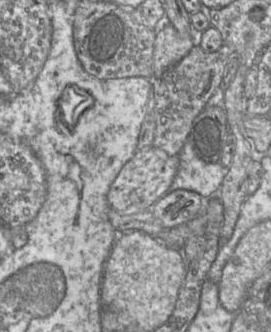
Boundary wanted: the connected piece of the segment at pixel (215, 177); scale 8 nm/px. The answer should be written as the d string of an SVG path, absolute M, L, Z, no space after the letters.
M190 136L179 153L179 168L168 192L178 189L194 191L209 199L217 194L228 168L220 162L209 163L199 158L190 146Z

